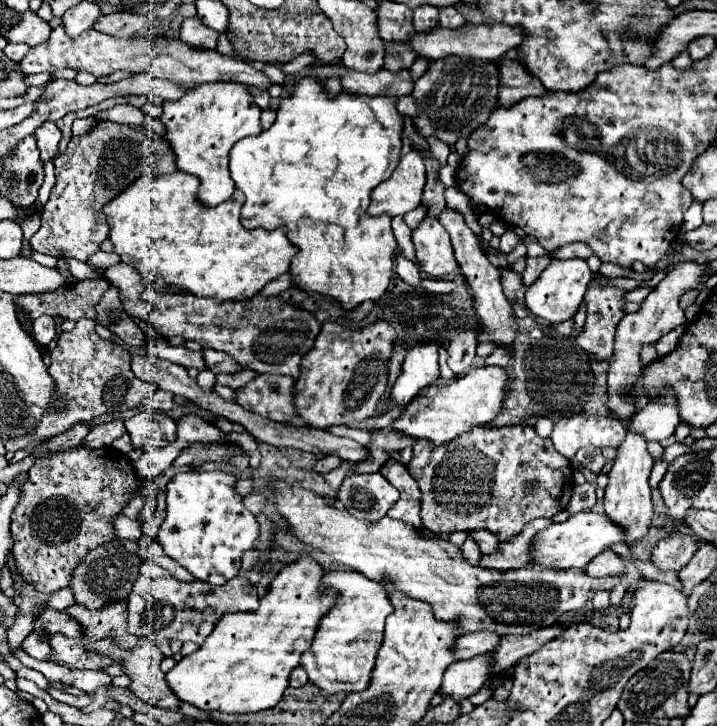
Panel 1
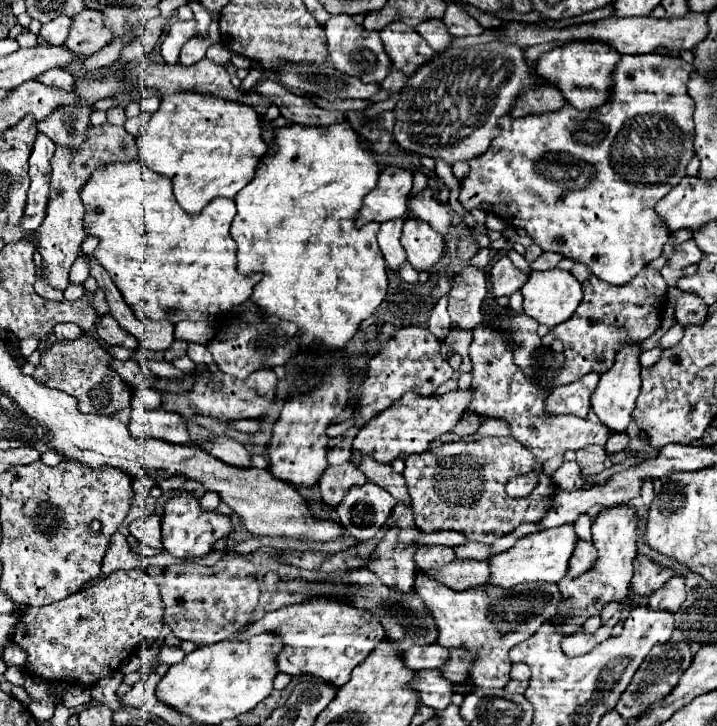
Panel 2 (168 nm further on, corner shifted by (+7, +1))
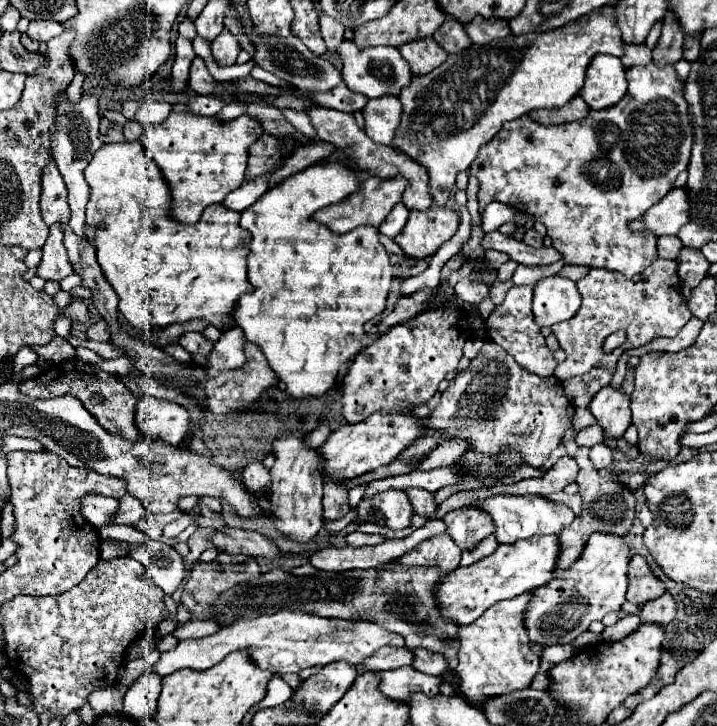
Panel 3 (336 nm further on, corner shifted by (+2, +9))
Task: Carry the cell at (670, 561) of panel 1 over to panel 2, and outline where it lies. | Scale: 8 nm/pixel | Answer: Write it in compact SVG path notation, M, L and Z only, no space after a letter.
M638 554L634 560L634 578L632 578L632 594L650 596L662 584L666 584L674 576L674 570L654 562L650 556Z

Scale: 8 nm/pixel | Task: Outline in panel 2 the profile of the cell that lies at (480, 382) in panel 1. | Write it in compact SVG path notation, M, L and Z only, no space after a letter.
M456 388L452 392L446 392L444 396L420 396L410 390L390 408L380 412L380 416L372 418L368 424L364 424L364 428L358 430L352 442L352 450L356 454L368 454L378 462L386 462L386 464L390 464L396 456L404 458L410 454L426 452L432 440L444 436L458 424L462 414L468 410L472 396L474 396L474 388L466 388L466 390Z

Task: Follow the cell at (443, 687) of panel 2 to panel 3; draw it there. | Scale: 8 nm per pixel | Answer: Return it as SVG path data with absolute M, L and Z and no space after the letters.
M411 666L395 668L389 672L381 672L381 684L379 690L389 696L391 700L405 702L405 696L411 696L413 692L423 692L427 696L439 694L441 678L437 676L425 676L423 672L417 672Z

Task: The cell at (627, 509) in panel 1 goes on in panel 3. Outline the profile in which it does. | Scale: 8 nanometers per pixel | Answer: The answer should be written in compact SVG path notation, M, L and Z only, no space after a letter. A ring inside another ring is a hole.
M595 532L573 566L565 570L557 568L555 578L549 584L533 590L533 596L523 612L529 642L543 648L553 644L571 644L593 620L601 620L609 612L619 612L625 604L627 568L629 548L625 538ZM553 618L557 620L553 622Z

